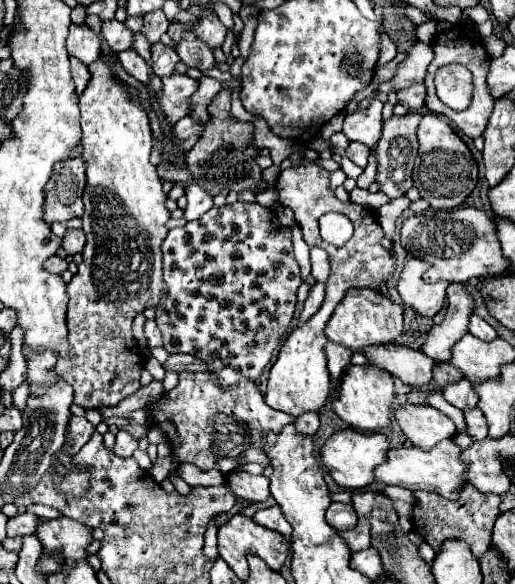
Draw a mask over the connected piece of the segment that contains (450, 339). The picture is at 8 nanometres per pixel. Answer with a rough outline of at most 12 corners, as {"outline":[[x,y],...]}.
{"outline":[[461,282],[447,288],[447,316],[433,326],[423,352],[435,362],[467,332],[473,294]]}

